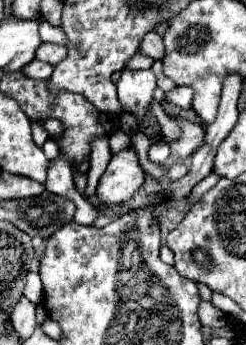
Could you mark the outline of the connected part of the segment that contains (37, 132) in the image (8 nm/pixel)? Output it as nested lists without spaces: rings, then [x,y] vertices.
[[[39,119],[39,121],[33,121],[31,123],[31,127],[33,127],[33,141],[41,147],[43,143],[45,143],[45,139],[49,137],[47,135],[47,131],[45,131],[45,127],[43,127],[43,123],[45,123],[45,119]]]

